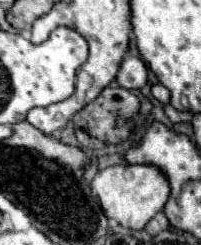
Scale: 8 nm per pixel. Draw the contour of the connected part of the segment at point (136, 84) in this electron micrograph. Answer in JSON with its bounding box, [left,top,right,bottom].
[117,55,149,89]

